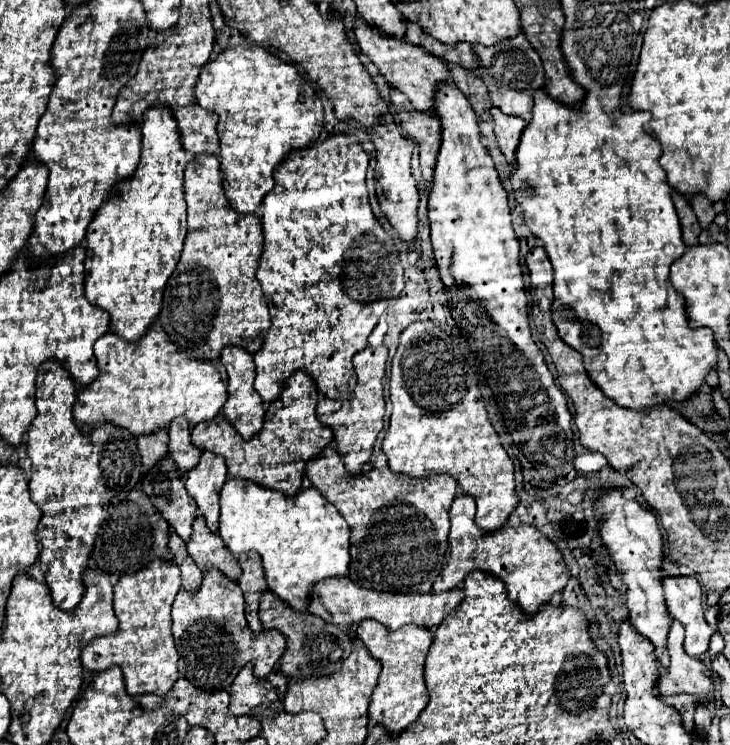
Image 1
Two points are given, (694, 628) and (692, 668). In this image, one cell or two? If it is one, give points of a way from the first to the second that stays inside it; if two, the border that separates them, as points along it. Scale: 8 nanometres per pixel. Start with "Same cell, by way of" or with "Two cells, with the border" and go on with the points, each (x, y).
Two cells, with the border (672, 620), (677, 620), (683, 626), (685, 651), (691, 657), (700, 659), (701, 661), (705, 661)

